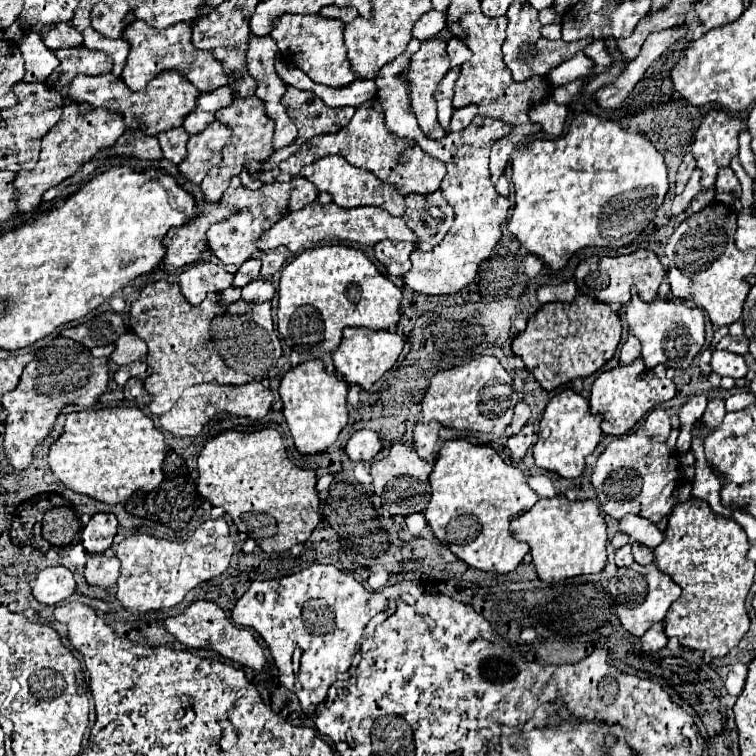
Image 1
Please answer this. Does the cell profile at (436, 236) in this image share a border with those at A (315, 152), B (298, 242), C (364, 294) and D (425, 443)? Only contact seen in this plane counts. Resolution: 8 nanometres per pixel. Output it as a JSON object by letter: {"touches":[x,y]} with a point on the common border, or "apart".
{"A":{"touches":[421,194]},"B":{"touches":[410,229]},"C":"apart","D":"apart"}

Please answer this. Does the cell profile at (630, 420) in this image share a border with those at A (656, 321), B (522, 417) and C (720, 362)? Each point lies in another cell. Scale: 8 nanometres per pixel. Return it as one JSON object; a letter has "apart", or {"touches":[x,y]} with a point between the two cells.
{"A":{"touches":[654,367]},"B":"apart","C":"apart"}

